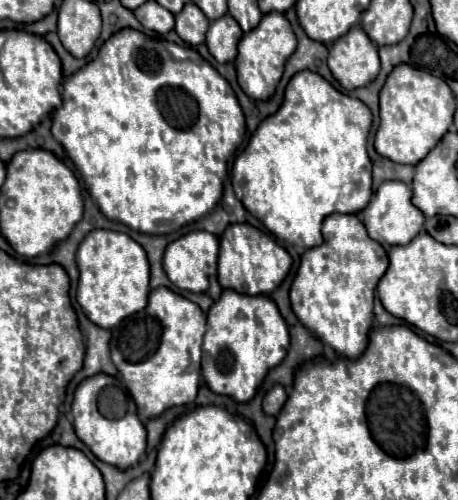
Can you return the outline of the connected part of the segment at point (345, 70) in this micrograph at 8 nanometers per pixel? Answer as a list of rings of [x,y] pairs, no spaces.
[[[354,26],[330,46],[328,68],[346,90],[368,86],[380,72],[378,48],[360,26]]]

